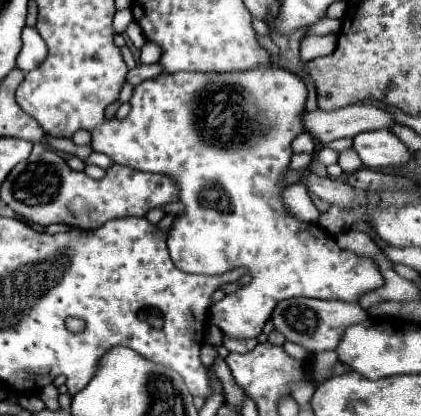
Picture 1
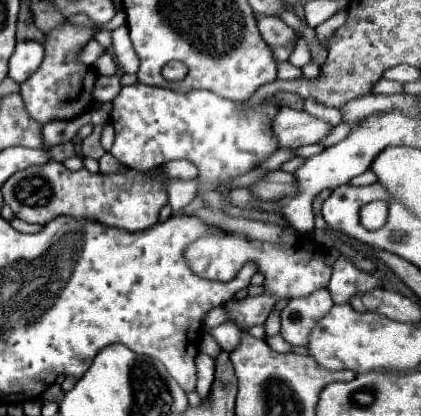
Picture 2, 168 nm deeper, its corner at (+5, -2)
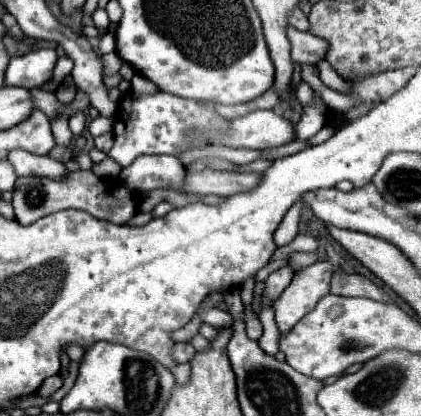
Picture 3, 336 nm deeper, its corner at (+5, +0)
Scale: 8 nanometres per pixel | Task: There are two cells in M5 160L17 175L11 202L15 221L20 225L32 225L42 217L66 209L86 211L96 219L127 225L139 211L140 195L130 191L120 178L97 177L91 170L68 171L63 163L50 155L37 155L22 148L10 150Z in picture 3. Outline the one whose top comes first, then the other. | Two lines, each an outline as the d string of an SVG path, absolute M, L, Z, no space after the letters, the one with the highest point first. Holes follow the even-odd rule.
M22 148L10 150L5 160L12 165L17 178L32 176L59 180L67 173L65 165L50 155L37 155Z
M67 170L67 173L63 174L59 180L47 179L47 177L19 177L15 182L12 194L11 202L15 221L25 226L32 225L42 217L66 209L86 211L96 219L110 221L117 225L127 225L128 221L138 213L140 201L140 195L130 191L130 188L123 185L120 178L97 177L91 170Z

